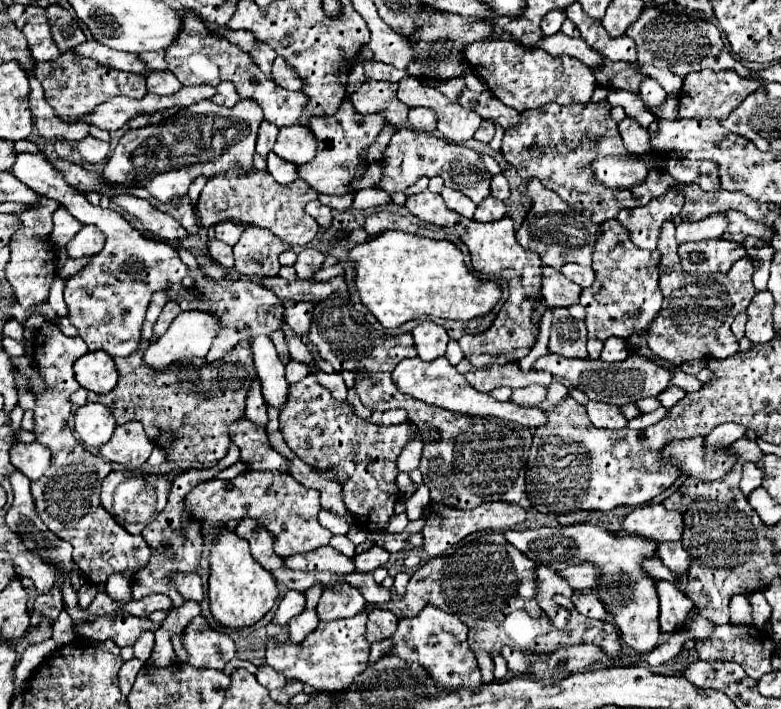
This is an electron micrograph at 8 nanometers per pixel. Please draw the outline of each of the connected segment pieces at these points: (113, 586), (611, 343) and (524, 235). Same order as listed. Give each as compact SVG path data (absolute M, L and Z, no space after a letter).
M114 573L106 581L106 591L108 591L108 595L112 595L112 599L128 603L128 599L132 597L130 579L126 579L122 573Z
M606 339L604 341L604 349L602 349L602 355L600 359L606 361L606 363L614 363L614 361L624 361L628 359L628 349L626 349L626 341L624 339Z
M536 179L528 183L528 193L532 197L532 209L516 233L518 243L524 249L536 251L542 263L554 269L560 269L566 263L578 263L590 267L598 225L582 215L576 215L576 211L572 211L554 191L546 189Z

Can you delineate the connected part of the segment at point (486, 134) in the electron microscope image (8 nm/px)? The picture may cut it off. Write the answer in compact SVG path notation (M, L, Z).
M482 121L482 125L478 127L474 139L482 141L482 143L490 143L494 137L494 123L492 121Z

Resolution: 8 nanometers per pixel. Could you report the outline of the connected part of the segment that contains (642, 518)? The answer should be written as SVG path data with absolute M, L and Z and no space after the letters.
M646 505L634 509L624 521L622 521L624 533L630 535L644 535L648 539L660 539L660 541L680 541L684 519L680 511L668 511L664 505Z

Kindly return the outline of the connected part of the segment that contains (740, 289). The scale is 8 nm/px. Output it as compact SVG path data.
M666 221L658 239L660 259L660 289L664 293L664 303L660 313L648 325L646 343L650 351L662 359L682 365L692 359L710 359L710 357L728 357L738 351L738 341L730 331L730 325L738 313L744 313L756 295L752 285L752 261L748 257L740 259L728 273L710 273L710 275L688 275L680 267L678 259L678 241L674 239L674 221Z

